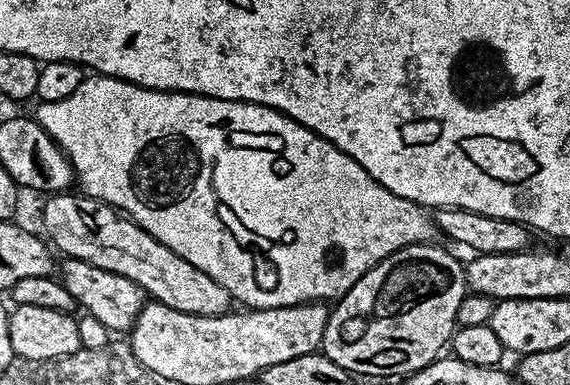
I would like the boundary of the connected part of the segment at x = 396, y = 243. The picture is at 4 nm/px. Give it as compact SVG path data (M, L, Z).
M87 75L84 76L81 87L77 87L77 91L73 91L73 95L68 95L67 98L57 99L56 101L39 101L36 106L35 113L33 112L34 120L38 121L40 127L59 144L60 149L62 149L64 155L67 156L68 162L73 170L74 180L77 182L77 185L83 188L80 190L82 190L86 196L93 197L96 201L103 201L105 204L112 205L113 208L122 211L126 216L130 217L132 221L137 222L146 233L153 235L153 239L165 243L165 247L177 251L177 255L181 255L181 259L189 259L189 263L193 263L193 267L201 267L201 271L205 271L205 275L209 275L209 279L217 279L217 283L221 283L221 287L225 287L225 291L229 291L229 295L238 302L238 304L240 301L240 303L243 304L240 306L246 307L248 310L280 309L281 307L289 307L290 305L334 302L336 299L344 297L353 287L353 283L357 283L357 279L361 279L361 275L365 275L370 269L377 267L377 263L381 263L381 259L385 259L389 255L393 255L397 251L401 251L410 245L421 245L430 242L432 238L434 238L431 236L436 236L437 233L432 214L428 212L424 206L413 203L409 199L401 199L401 195L393 195L393 191L381 187L381 183L377 183L373 179L373 175L369 175L369 171L365 171L365 167L361 167L361 163L357 163L349 155L345 155L345 151L333 147L333 143L329 143L329 139L317 135L311 129L306 129L301 123L297 123L293 118L284 115L284 113L279 113L275 109L270 109L264 105L254 105L248 101L213 99L212 97L202 97L196 93L172 93L166 89L146 89L140 85L134 85L132 81L123 81L119 77Z

